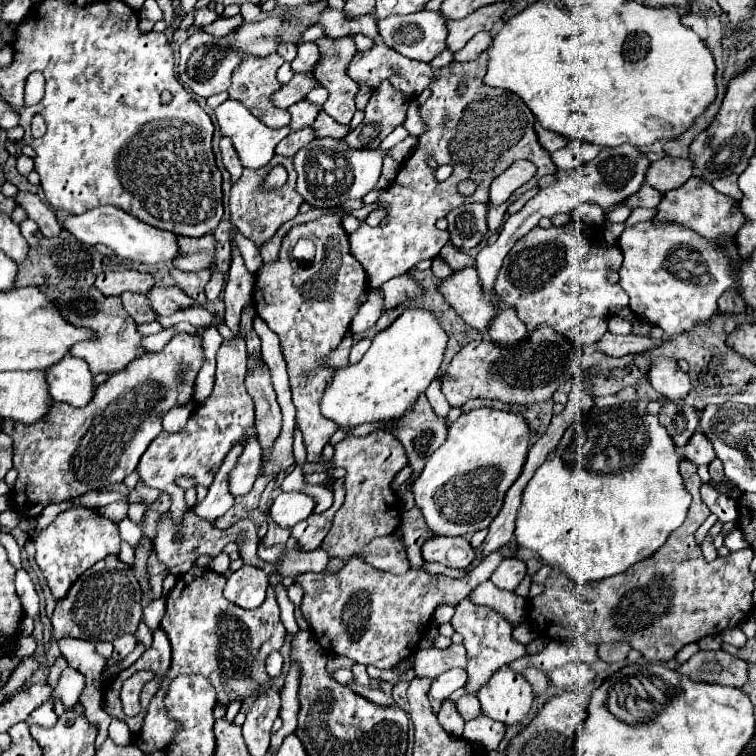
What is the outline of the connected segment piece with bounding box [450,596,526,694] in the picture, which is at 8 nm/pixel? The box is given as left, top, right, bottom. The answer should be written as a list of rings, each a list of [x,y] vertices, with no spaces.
[[[466,596],[458,606],[456,606],[456,614],[452,616],[452,626],[458,634],[464,636],[464,646],[468,650],[468,692],[474,694],[480,686],[484,686],[488,682],[488,678],[494,674],[494,670],[506,666],[508,662],[520,658],[526,650],[522,644],[516,644],[512,640],[512,624],[506,622],[496,610],[488,608],[488,606],[480,606],[474,604],[470,600],[470,596]]]

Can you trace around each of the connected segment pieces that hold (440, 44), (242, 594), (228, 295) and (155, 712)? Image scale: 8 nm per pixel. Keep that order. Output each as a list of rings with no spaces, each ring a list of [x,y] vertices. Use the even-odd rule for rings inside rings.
[[[420,10],[406,16],[388,16],[384,20],[378,20],[378,32],[384,44],[402,56],[420,62],[432,62],[442,50],[446,50],[448,18],[440,10]]]
[[[242,566],[240,570],[228,576],[224,596],[242,606],[242,608],[258,608],[266,598],[268,574],[254,566]]]
[[[232,250],[228,282],[226,282],[226,288],[224,288],[224,302],[226,302],[224,322],[236,336],[238,336],[240,314],[242,314],[244,306],[248,306],[252,302],[252,290],[254,290],[254,276],[244,266],[240,252]]]
[[[162,684],[160,692],[152,698],[148,714],[144,718],[144,728],[142,728],[140,740],[136,742],[140,746],[140,750],[146,754],[166,748],[174,740],[174,734],[178,732],[178,722],[170,722],[170,716],[166,714],[166,706],[164,706],[166,686],[170,686],[170,684]]]

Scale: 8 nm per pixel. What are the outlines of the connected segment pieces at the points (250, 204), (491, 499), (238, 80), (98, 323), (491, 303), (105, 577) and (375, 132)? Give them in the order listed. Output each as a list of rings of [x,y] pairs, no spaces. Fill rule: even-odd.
[[[274,156],[271,161],[258,170],[242,170],[242,176],[238,178],[238,182],[232,184],[232,192],[230,192],[230,220],[232,224],[238,228],[240,234],[244,234],[246,238],[254,240],[256,246],[260,246],[262,242],[266,242],[268,238],[274,236],[274,232],[288,220],[292,220],[298,214],[300,204],[304,202],[304,198],[296,192],[296,170],[294,170],[294,162],[292,158],[286,156]],[[276,164],[282,164],[288,170],[288,182],[274,192],[264,192],[258,184],[260,178],[266,176],[268,171]]]
[[[476,408],[460,414],[460,418],[450,424],[446,442],[430,456],[430,462],[412,484],[416,508],[422,512],[430,532],[440,536],[472,536],[474,532],[488,528],[502,508],[506,490],[520,476],[530,444],[532,432],[528,422],[518,414],[494,408]]]
[[[246,56],[242,60],[242,64],[234,70],[232,74],[232,86],[228,88],[228,94],[230,98],[234,100],[240,100],[262,124],[266,124],[268,128],[282,128],[282,126],[288,126],[290,122],[290,114],[288,110],[282,110],[278,106],[274,106],[272,102],[272,94],[276,90],[280,90],[280,80],[276,78],[276,72],[278,68],[284,64],[282,56],[266,56],[266,58],[252,58],[252,56]]]
[[[98,288],[92,290],[66,290],[62,292],[54,304],[60,308],[62,316],[74,324],[74,326],[86,326],[92,328],[98,338],[90,340],[90,342],[78,342],[70,348],[70,352],[82,360],[88,362],[92,374],[100,374],[100,372],[120,372],[124,370],[134,358],[142,356],[146,350],[142,346],[142,334],[138,332],[138,324],[126,314],[126,310],[122,308],[122,300],[116,296],[104,296]]]
[[[476,268],[454,270],[438,282],[438,292],[462,316],[466,324],[484,332],[496,312],[496,300],[486,298],[478,286]]]
[[[106,556],[104,560],[98,560],[90,570],[86,570],[86,574],[82,574],[82,578],[78,578],[78,582],[74,582],[74,586],[70,586],[66,598],[60,598],[56,602],[54,614],[52,614],[52,626],[54,626],[54,640],[60,638],[80,638],[80,640],[88,640],[88,642],[112,642],[116,638],[120,638],[122,634],[134,634],[140,620],[142,620],[142,592],[140,592],[140,584],[134,576],[134,570],[128,564],[122,564],[118,556]]]
[[[382,82],[370,96],[364,112],[366,118],[360,126],[352,128],[344,138],[350,148],[376,150],[380,142],[406,118],[408,100],[396,92],[390,82]]]

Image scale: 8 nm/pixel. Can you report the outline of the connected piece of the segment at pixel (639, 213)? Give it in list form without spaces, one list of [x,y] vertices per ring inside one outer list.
[[[637,207],[631,210],[631,214],[629,218],[625,222],[625,226],[633,226],[639,222],[645,222],[648,220],[652,220],[656,215],[657,210],[656,208],[647,209],[642,207]]]

